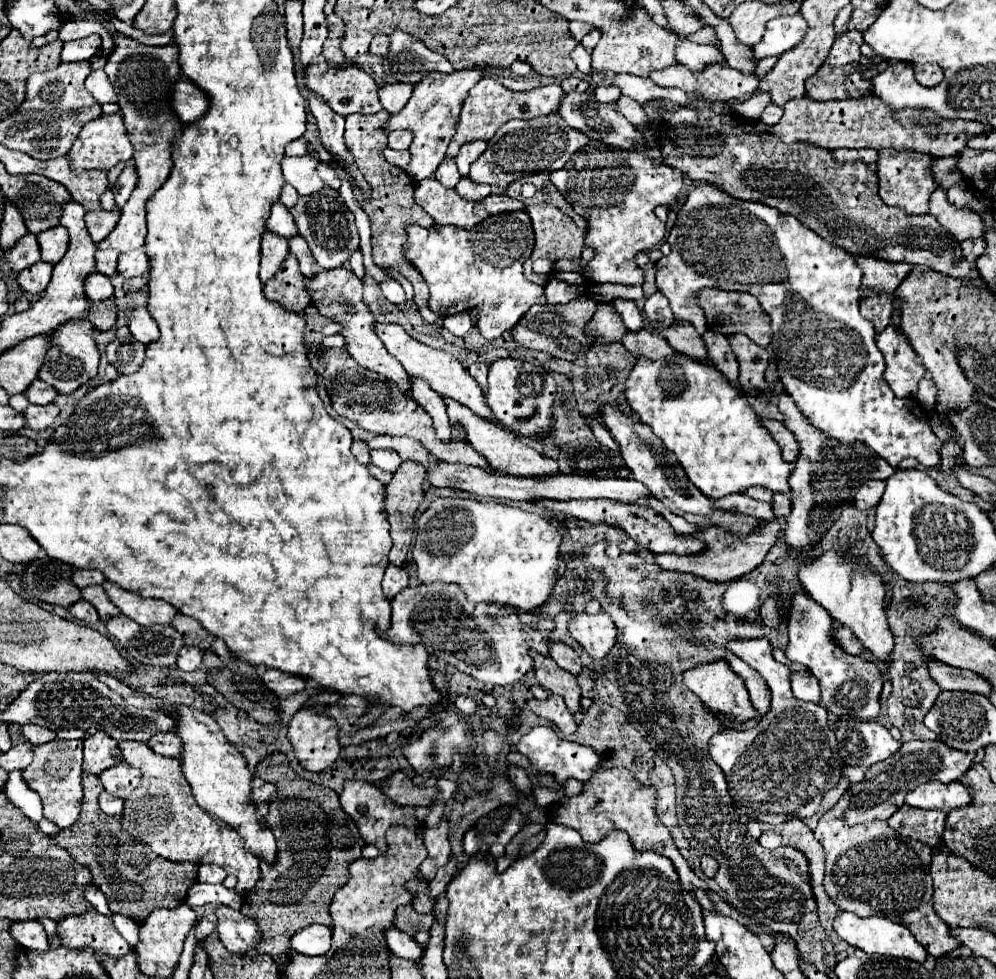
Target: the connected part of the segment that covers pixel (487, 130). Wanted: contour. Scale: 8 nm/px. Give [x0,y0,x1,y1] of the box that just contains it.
[449,77,563,157]

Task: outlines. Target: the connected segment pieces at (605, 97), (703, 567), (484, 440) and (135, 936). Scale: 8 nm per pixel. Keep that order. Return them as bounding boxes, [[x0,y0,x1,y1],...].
[[594,86,621,103],[655,519,779,583],[443,397,559,477],[113,913,139,947]]

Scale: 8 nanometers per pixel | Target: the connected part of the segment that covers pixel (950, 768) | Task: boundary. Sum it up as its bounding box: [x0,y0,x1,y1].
[845,741,975,825]

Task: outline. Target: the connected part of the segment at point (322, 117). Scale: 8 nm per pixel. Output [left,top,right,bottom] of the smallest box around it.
[309,91,353,167]

